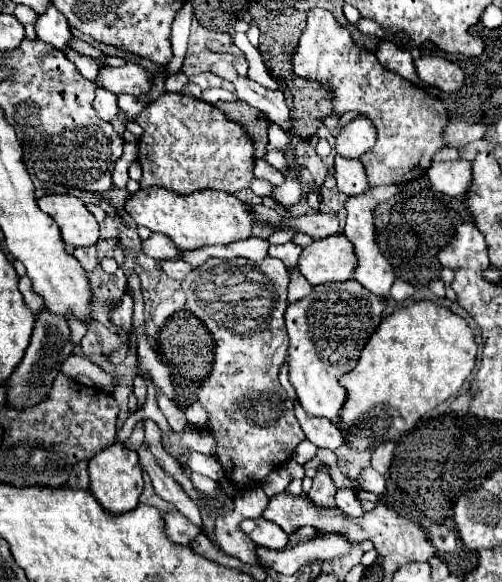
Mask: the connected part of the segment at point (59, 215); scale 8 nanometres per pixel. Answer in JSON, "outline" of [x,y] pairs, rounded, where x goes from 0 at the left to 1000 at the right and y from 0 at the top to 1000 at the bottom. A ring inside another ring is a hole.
{"outline":[[[90,335],[74,342],[74,352],[110,376],[129,418],[145,424],[177,424],[193,418],[197,387],[161,342],[145,335]]]}

